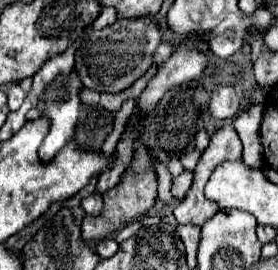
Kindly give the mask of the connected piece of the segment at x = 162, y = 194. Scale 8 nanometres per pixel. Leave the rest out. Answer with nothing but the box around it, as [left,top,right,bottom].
[155,161,173,203]

